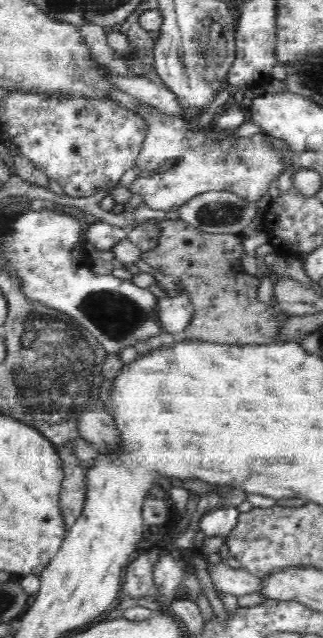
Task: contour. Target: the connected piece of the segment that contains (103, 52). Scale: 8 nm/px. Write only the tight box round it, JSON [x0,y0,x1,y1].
[79,23,136,76]

